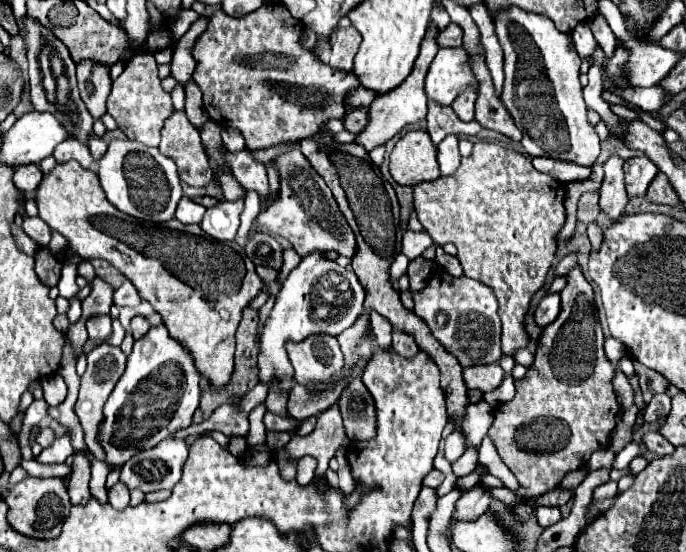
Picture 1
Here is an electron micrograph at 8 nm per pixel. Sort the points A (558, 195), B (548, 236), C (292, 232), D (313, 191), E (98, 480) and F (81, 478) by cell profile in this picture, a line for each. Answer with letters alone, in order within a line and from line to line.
A B
C D
E
F

